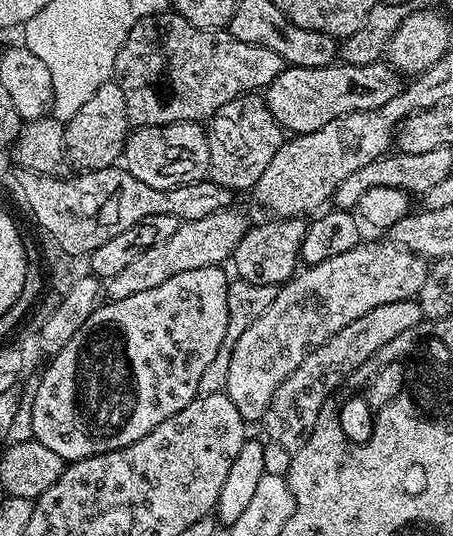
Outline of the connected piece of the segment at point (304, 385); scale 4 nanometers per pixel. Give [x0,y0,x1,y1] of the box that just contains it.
[261,299,424,453]

